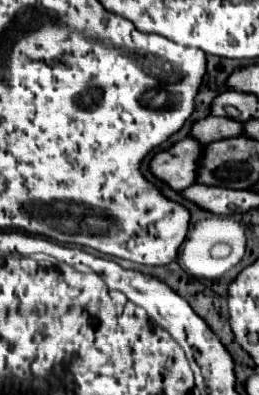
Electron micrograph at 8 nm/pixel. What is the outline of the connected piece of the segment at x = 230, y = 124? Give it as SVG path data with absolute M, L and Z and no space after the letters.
M205 117L193 123L189 137L201 141L201 145L207 145L209 141L237 137L239 129L241 129L241 123L231 121L229 117Z

